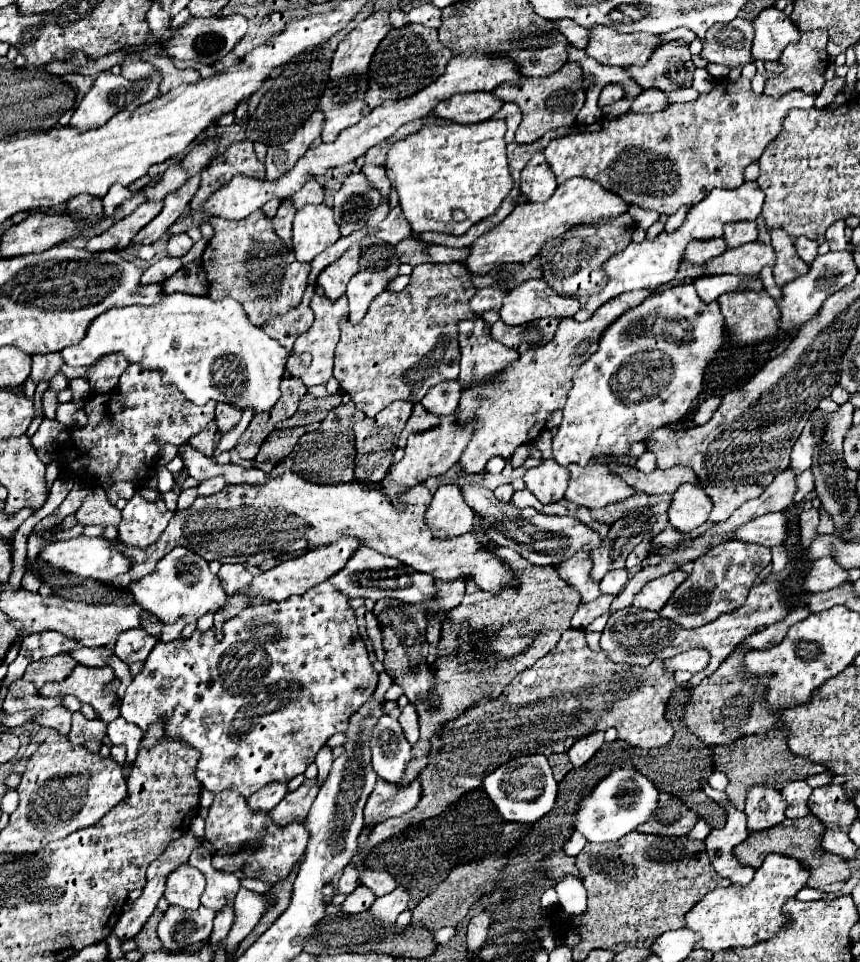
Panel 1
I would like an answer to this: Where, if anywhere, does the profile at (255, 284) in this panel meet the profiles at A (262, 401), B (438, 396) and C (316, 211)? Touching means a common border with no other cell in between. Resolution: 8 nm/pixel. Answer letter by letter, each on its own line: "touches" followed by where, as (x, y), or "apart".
A: touches (241, 305)
B: apart
C: touches (296, 257)

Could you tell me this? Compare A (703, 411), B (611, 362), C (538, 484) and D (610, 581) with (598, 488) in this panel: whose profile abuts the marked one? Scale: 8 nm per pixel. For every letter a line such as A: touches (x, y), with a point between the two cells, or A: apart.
A: apart
B: touches (578, 464)
C: touches (567, 482)
D: apart

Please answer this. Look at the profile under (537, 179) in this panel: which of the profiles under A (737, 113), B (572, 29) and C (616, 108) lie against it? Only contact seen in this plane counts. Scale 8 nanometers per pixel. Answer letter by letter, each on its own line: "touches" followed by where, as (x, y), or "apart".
A: touches (550, 168)
B: apart
C: apart

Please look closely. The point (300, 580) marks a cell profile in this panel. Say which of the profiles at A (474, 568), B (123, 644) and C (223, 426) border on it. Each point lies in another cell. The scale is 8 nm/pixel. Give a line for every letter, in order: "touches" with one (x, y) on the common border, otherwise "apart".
A: touches (337, 540)
B: apart
C: apart

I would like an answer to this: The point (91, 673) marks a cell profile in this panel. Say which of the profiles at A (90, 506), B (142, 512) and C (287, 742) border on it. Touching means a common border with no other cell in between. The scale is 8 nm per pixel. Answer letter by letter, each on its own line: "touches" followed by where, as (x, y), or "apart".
A: apart
B: apart
C: touches (120, 707)

